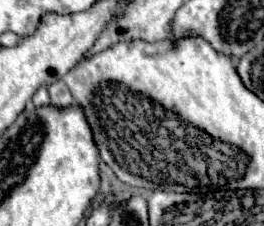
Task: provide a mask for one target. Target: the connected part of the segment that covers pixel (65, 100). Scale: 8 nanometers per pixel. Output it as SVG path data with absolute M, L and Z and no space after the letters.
M55 81L47 89L49 89L49 95L51 95L51 105L53 107L65 109L65 107L73 107L75 105L75 101L73 101L69 89L65 89L65 83L63 81Z

